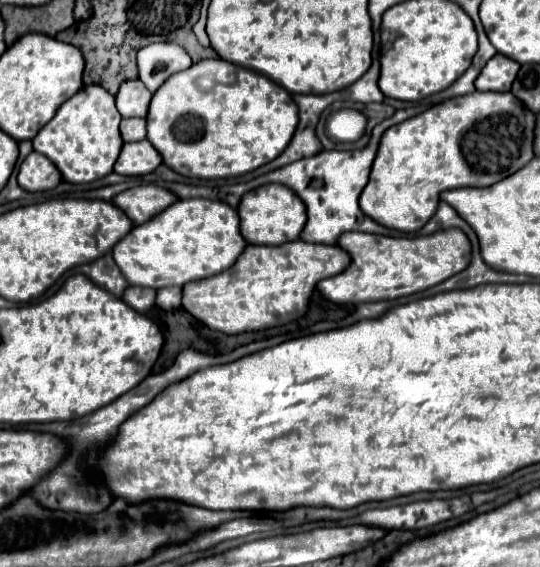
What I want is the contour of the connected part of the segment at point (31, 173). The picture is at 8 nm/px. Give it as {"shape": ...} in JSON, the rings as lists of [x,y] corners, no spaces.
{"shape":[[[31,152],[21,164],[17,180],[19,186],[27,192],[43,192],[55,188],[61,182],[61,174],[47,156]]]}

